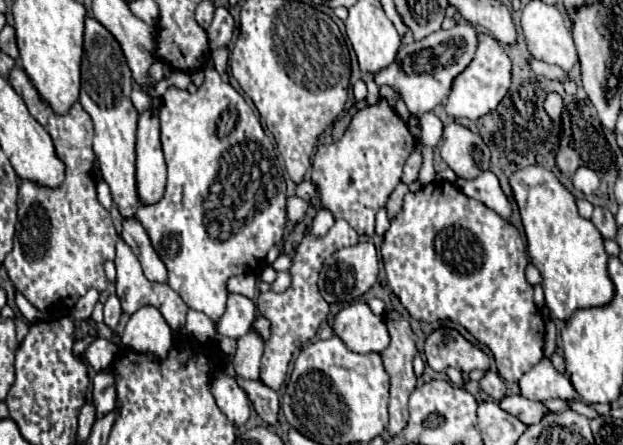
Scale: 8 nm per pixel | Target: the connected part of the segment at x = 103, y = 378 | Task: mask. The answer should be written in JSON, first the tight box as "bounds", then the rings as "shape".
{"bounds":[93,373,115,417],"shape":[[[97,373],[93,379],[93,405],[97,417],[109,413],[115,405],[115,373]]]}

